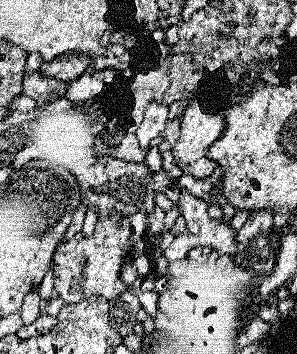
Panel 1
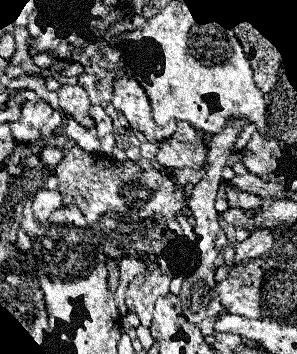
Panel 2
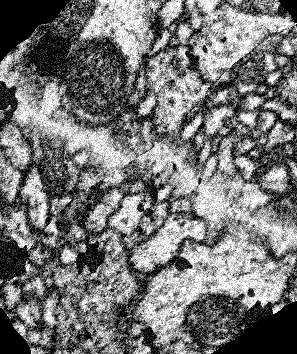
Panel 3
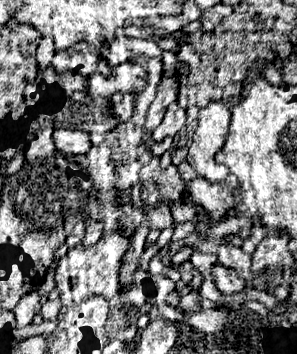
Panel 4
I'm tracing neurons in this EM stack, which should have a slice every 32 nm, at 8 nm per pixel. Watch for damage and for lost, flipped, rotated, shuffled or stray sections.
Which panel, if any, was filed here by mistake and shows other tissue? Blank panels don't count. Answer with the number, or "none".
none

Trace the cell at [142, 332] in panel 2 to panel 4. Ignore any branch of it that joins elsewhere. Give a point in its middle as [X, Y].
[50, 309]

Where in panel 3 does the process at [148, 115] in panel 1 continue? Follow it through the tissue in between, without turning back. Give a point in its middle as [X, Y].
[126, 219]

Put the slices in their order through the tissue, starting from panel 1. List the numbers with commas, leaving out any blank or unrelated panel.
1, 3, 4, 2

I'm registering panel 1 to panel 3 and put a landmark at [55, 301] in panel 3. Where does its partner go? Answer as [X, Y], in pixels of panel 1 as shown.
[187, 15]

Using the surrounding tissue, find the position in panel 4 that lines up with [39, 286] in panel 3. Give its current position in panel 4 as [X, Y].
[196, 14]

